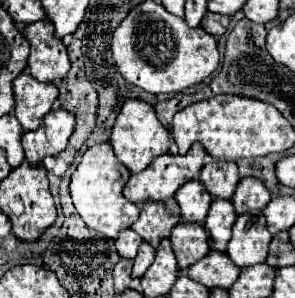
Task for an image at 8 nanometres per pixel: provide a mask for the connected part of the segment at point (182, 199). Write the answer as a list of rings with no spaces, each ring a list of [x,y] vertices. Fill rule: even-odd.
[[[188,180],[184,182],[176,192],[176,202],[180,204],[182,222],[204,222],[212,196],[208,194],[206,186],[200,180]]]

